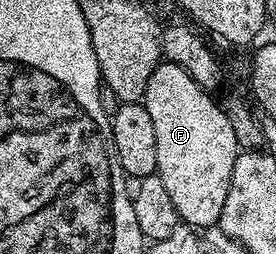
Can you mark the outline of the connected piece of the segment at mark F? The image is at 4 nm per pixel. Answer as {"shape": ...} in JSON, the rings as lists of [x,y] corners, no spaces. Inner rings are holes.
{"shape":[[[165,61],[159,63],[158,68],[152,73],[146,90],[144,102],[148,109],[148,117],[152,117],[152,126],[156,129],[156,173],[164,181],[164,189],[168,189],[172,205],[176,205],[179,220],[188,227],[213,227],[217,224],[224,209],[224,197],[228,197],[232,165],[236,165],[236,157],[240,154],[230,119],[221,106],[217,107],[214,104],[214,98],[211,92],[196,85],[196,81],[192,81],[192,77],[184,73],[184,69]]]}

